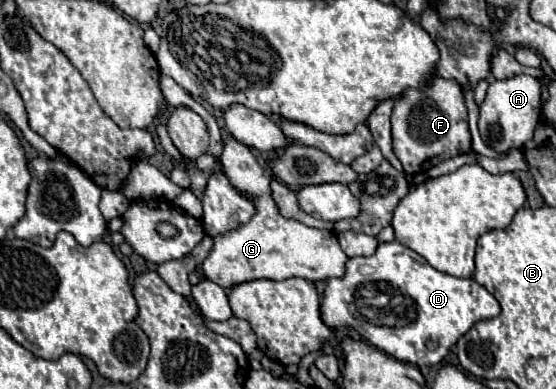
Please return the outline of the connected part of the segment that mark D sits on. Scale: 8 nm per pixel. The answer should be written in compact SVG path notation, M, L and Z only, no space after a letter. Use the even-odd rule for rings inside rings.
M393 241L381 243L371 257L353 257L345 265L345 275L329 279L321 297L321 319L329 329L355 329L379 351L409 363L437 365L449 349L483 319L497 317L497 299L475 279L459 279L435 271L409 247ZM387 293L387 303L379 307L373 297Z

